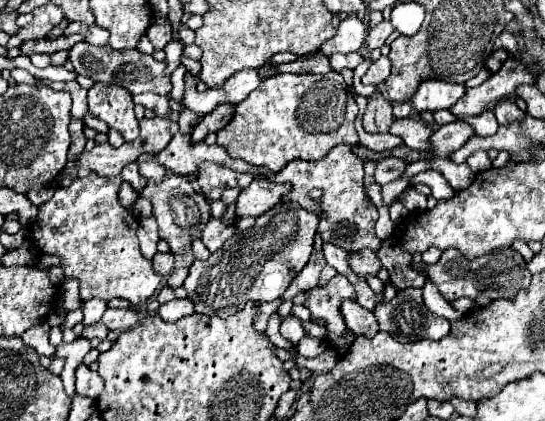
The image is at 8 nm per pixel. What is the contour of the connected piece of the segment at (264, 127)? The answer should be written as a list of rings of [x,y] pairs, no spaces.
[[[330,72],[330,74],[276,74],[274,78],[268,78],[266,82],[262,82],[246,100],[242,100],[236,106],[236,114],[234,114],[232,122],[218,132],[218,146],[224,146],[226,152],[230,154],[230,158],[240,158],[240,160],[244,160],[244,162],[248,162],[252,166],[266,166],[268,170],[278,172],[292,160],[322,160],[338,144],[348,144],[348,146],[360,144],[356,128],[354,128],[356,116],[358,116],[358,106],[356,106],[354,98],[350,96],[350,92],[346,90],[346,82],[344,82],[344,78],[338,72]]]

